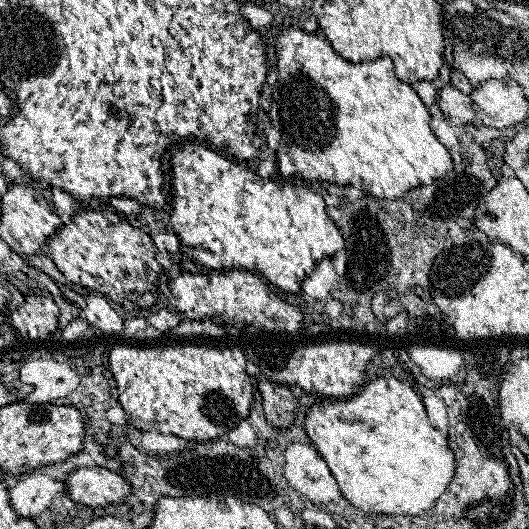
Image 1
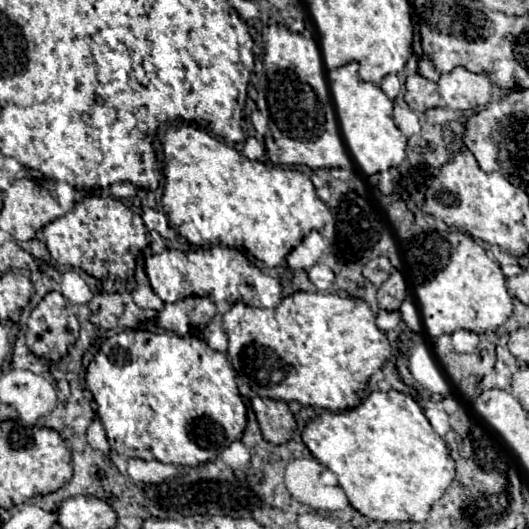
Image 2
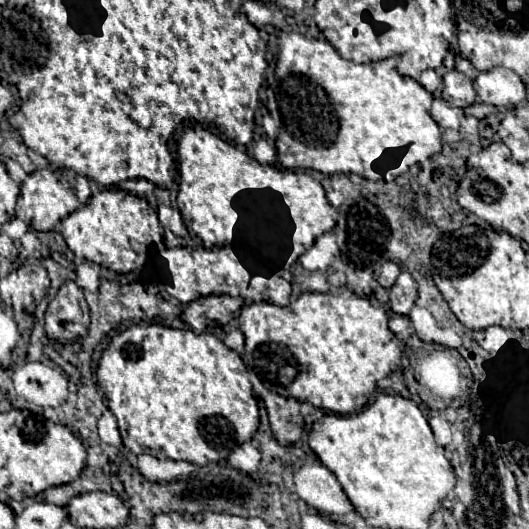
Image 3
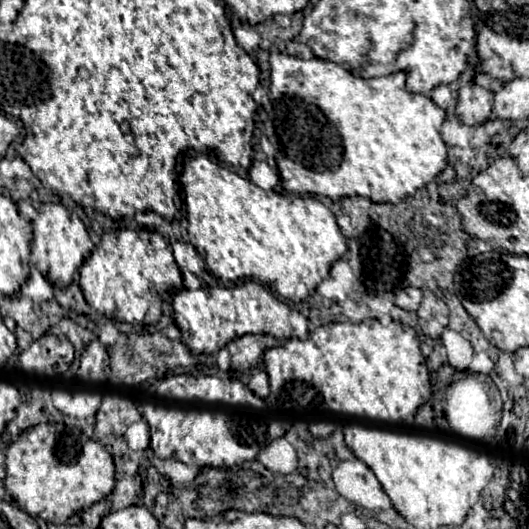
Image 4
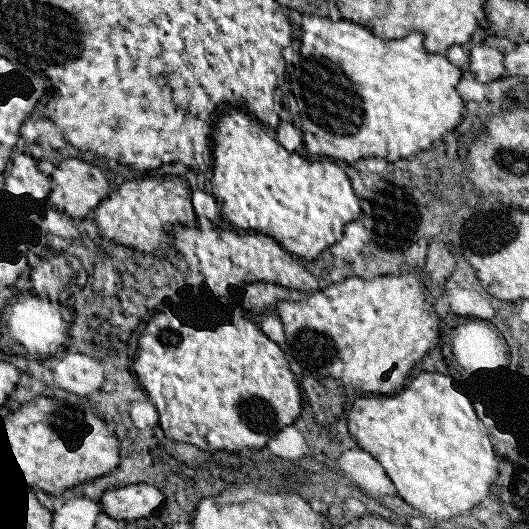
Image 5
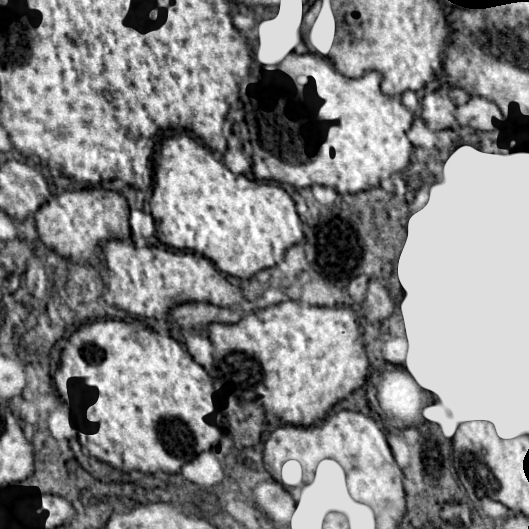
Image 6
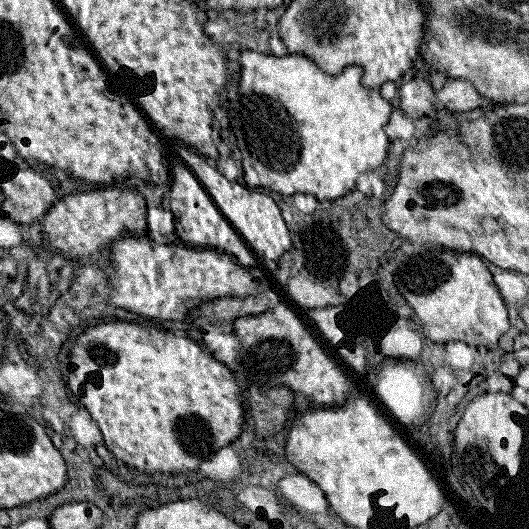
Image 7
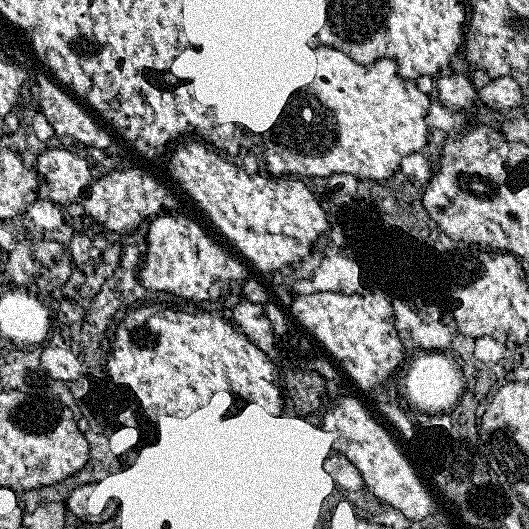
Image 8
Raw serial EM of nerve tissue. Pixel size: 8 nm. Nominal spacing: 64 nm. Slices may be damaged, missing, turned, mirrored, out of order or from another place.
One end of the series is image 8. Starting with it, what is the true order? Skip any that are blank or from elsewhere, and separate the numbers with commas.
8, 7, 6, 5, 4, 3, 2, 1

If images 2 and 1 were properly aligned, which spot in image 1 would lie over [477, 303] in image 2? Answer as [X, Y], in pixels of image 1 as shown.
[512, 317]

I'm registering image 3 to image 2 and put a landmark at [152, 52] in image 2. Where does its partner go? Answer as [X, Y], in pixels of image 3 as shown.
[165, 54]

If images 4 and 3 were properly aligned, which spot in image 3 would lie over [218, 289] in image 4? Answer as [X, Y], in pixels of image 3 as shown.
[198, 249]

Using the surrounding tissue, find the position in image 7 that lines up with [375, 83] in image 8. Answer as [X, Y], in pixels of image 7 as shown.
[342, 92]

